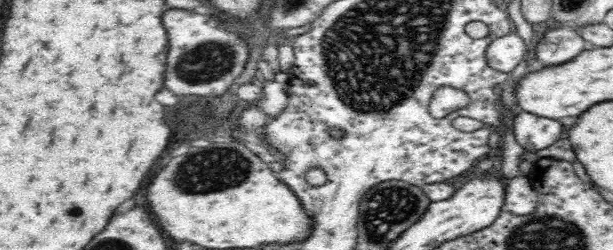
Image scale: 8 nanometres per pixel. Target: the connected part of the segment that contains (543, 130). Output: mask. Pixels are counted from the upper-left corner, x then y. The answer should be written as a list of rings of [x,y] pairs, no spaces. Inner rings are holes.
[[[523,112],[513,120],[512,132],[525,151],[537,152],[559,140],[561,124],[557,120],[547,120]]]

